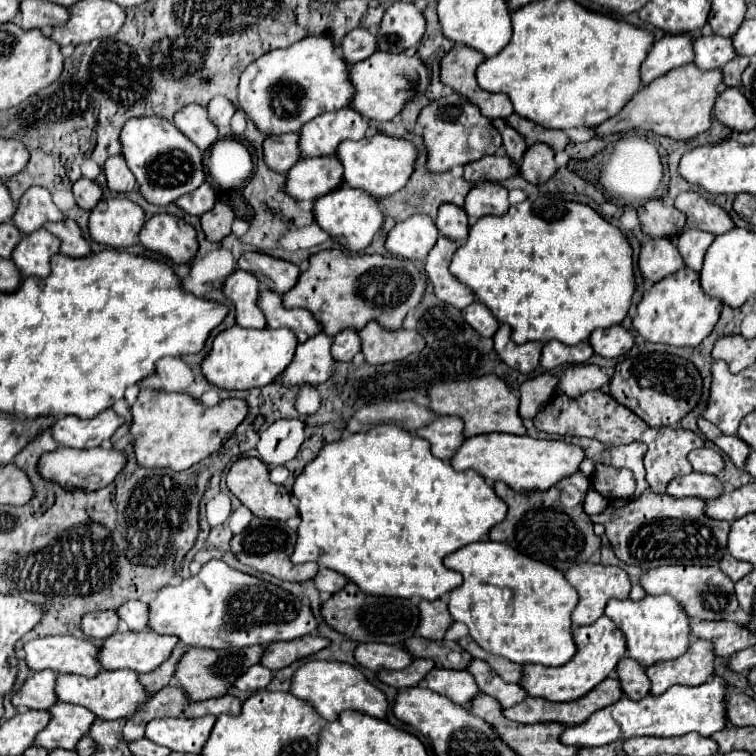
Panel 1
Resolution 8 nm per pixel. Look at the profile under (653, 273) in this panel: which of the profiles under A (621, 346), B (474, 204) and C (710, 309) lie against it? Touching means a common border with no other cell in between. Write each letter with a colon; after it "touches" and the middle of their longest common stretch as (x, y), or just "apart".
A: apart
B: apart
C: touches (669, 274)

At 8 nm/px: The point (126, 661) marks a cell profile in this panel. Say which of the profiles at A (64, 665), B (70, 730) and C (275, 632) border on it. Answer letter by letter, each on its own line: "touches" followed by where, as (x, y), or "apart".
A: touches (99, 657)
B: apart
C: touches (165, 634)

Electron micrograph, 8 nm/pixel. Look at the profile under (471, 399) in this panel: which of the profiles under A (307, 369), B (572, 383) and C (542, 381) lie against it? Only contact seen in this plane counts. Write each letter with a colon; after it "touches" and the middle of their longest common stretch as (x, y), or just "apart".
A: apart
B: apart
C: touches (518, 407)

